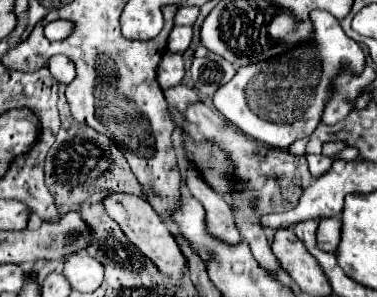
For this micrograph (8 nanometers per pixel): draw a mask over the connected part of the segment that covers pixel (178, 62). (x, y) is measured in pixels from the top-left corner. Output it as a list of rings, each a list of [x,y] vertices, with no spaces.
[[[165,53],[159,67],[157,67],[157,81],[161,85],[161,89],[169,89],[177,83],[181,83],[185,75],[185,63],[183,63],[183,55],[181,53]]]

